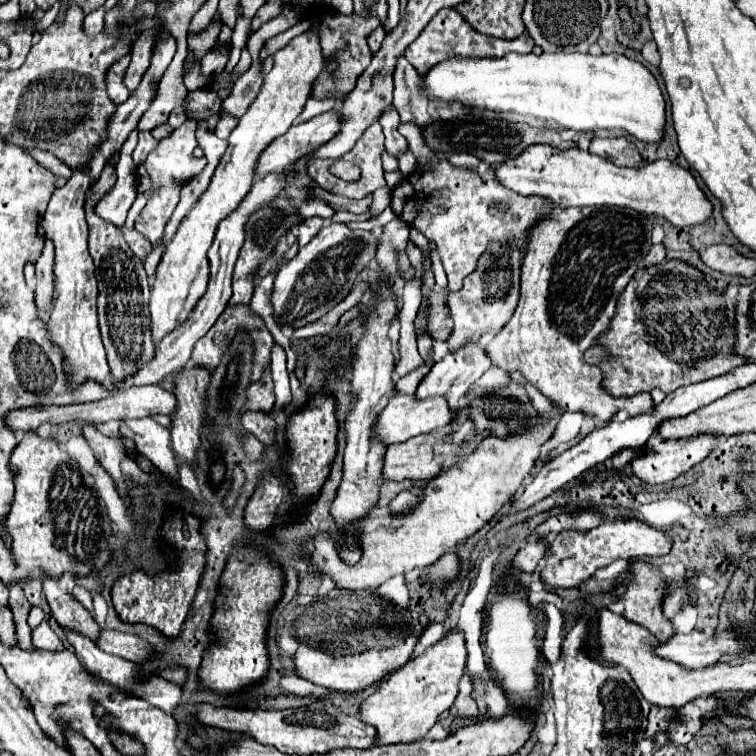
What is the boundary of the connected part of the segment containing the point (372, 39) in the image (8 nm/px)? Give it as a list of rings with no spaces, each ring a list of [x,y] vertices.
[[[379,26],[369,38],[367,38],[367,44],[369,44],[369,48],[371,48],[371,52],[375,54],[379,48],[381,48],[381,44],[383,44],[383,40],[385,40],[385,36],[387,36],[387,32]]]

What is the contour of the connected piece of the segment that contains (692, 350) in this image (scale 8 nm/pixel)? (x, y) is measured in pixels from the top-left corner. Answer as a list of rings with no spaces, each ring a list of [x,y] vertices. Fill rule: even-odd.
[[[663,260],[655,266],[641,266],[635,272],[625,292],[617,296],[611,326],[585,350],[585,362],[601,370],[603,388],[611,396],[633,396],[655,388],[669,394],[679,386],[709,380],[745,364],[745,360],[733,352],[733,344],[737,344],[737,332],[733,332],[733,328],[737,328],[735,324],[735,304],[725,298],[725,288],[721,288],[715,278],[685,260]]]

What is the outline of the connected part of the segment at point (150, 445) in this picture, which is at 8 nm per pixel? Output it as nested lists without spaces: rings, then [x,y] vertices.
[[[153,418],[141,420],[123,420],[121,432],[137,442],[137,450],[141,456],[151,460],[163,474],[179,478],[175,454],[171,450],[171,436],[169,428],[159,426]]]

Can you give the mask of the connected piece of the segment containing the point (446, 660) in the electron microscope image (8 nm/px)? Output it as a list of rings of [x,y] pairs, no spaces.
[[[451,630],[441,642],[429,646],[399,672],[389,676],[389,680],[385,680],[359,708],[361,720],[377,728],[377,744],[407,744],[425,738],[439,714],[449,710],[455,702],[459,680],[465,674],[465,660],[465,634],[461,630]]]

